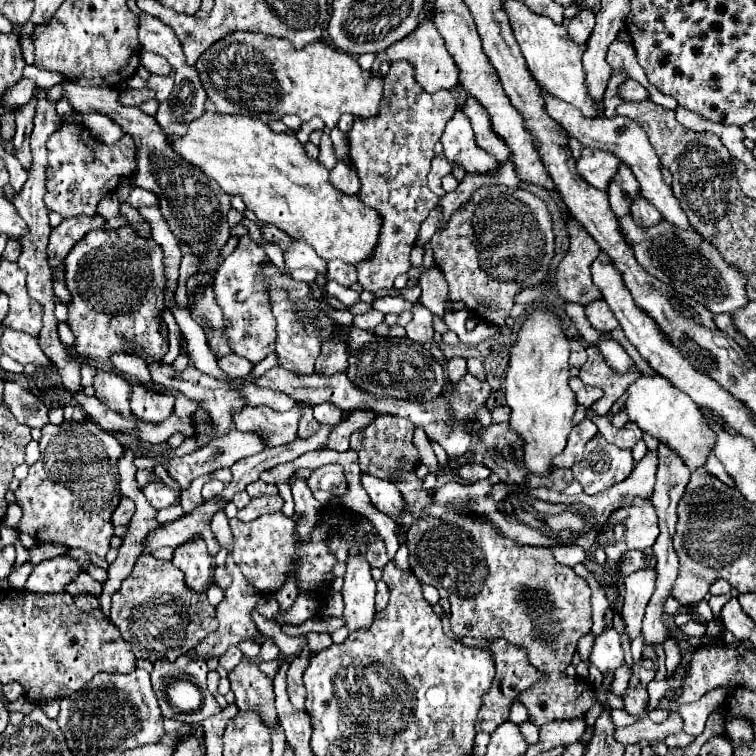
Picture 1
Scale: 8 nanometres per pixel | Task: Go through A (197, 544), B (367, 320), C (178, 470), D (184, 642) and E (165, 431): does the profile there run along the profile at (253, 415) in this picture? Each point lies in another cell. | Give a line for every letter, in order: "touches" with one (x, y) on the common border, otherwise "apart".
A: apart
B: apart
C: touches (253, 433)
D: apart
E: apart

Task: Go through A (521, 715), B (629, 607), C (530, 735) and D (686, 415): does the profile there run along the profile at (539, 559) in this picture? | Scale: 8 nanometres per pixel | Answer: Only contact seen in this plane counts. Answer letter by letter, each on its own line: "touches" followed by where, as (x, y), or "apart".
A: touches (525, 708)
B: apart
C: touches (533, 723)
D: apart

